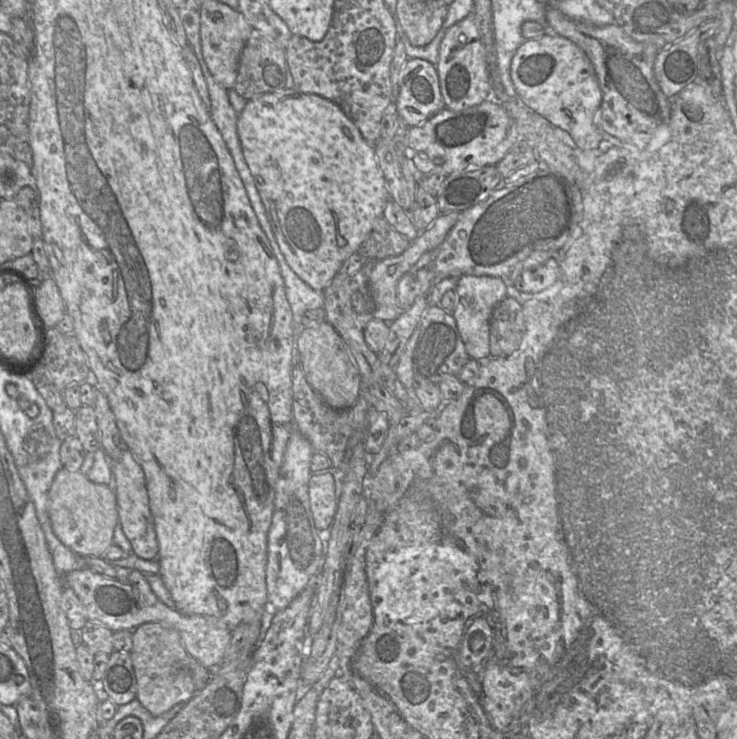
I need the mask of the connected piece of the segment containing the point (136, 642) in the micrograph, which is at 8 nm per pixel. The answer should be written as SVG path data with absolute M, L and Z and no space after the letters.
M145 623L132 631L130 652L137 680L136 699L153 716L159 716L178 703L187 703L196 693L192 679L193 657L185 649L178 631L160 623Z

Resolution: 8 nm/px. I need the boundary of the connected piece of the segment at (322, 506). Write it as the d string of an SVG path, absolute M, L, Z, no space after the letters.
M331 472L312 474L308 494L316 527L320 531L328 531L334 521L338 504L335 475Z

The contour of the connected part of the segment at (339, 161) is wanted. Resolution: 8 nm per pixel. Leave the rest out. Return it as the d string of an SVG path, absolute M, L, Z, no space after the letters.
M295 88L265 93L248 100L243 110L238 113L237 133L245 162L254 179L256 189L281 253L301 280L316 291L324 291L339 272L343 262L351 254L355 253L368 238L372 230L373 221L383 215L384 208L390 200L374 148L367 144L359 129L337 104L317 94L302 93Z

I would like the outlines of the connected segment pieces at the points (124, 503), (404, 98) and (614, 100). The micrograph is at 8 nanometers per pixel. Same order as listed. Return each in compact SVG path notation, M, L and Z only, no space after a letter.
M124 450L119 458L111 459L113 489L116 494L118 523L131 543L133 553L144 560L157 559L159 545L150 510L145 473L129 450Z
M408 59L400 72L399 93L392 103L410 127L445 109L436 66L423 59Z
M552 5L546 7L546 21L550 32L574 42L593 64L602 92L602 102L594 116L596 127L623 144L645 148L670 117L669 100L654 74L654 62L660 49L651 43L635 41L617 24L595 26L572 20Z

